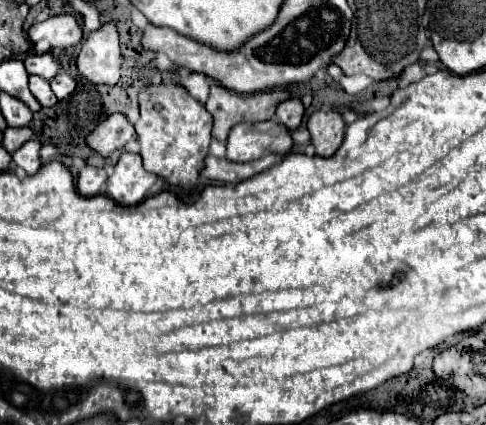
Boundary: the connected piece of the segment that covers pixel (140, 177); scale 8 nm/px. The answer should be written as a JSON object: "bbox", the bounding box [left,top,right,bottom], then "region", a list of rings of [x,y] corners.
{"bbox":[108,151,156,205],"region":[[[124,151],[114,167],[114,173],[108,177],[108,195],[120,203],[120,205],[138,205],[140,201],[146,199],[150,187],[156,183],[156,175],[154,173],[148,173],[144,167],[142,167],[142,157],[138,153],[128,153]]]}

